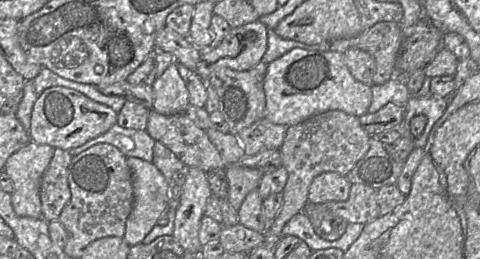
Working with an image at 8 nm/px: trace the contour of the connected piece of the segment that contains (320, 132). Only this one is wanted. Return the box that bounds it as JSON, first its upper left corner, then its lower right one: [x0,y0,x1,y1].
[268,110,371,236]

